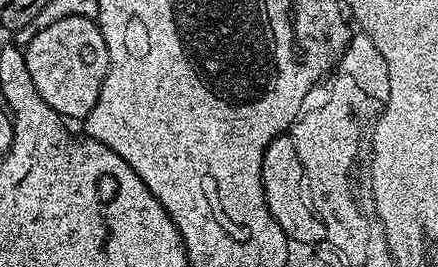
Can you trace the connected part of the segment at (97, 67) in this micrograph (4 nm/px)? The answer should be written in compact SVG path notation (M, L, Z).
M68 16L64 20L56 20L25 43L24 53L36 92L40 92L40 96L57 114L66 120L82 120L88 112L92 112L110 67L108 48L95 19Z

